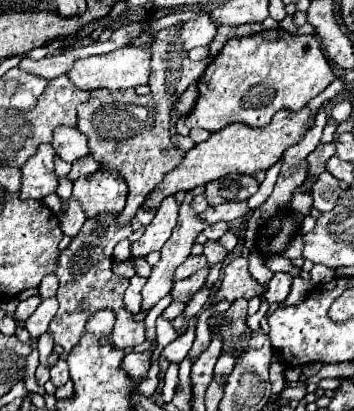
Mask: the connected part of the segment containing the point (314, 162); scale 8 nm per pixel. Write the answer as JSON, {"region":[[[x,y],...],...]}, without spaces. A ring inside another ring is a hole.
{"region":[[[327,144],[327,146],[321,146],[317,148],[313,154],[309,154],[307,162],[309,162],[309,178],[311,180],[317,180],[317,176],[325,170],[325,162],[335,154],[335,144]]]}

